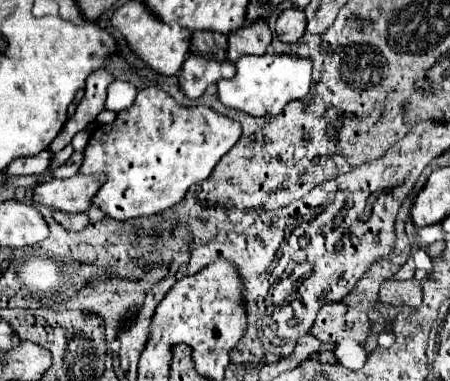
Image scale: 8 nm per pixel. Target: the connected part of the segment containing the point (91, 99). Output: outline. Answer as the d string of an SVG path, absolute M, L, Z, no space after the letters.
M99 69L95 73L91 73L87 77L87 85L85 85L85 95L81 99L81 103L75 109L75 115L71 117L71 121L67 121L67 125L61 129L59 137L55 137L55 141L49 145L49 149L53 153L61 151L65 145L71 143L73 135L81 129L85 129L89 123L93 123L97 119L97 115L105 109L105 99L107 99L107 87L113 83L113 75L107 69Z

